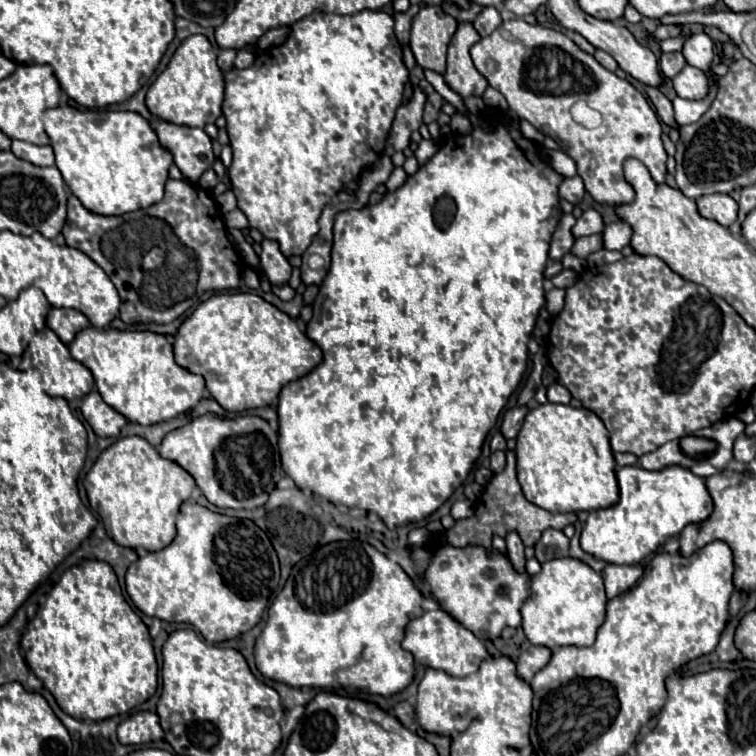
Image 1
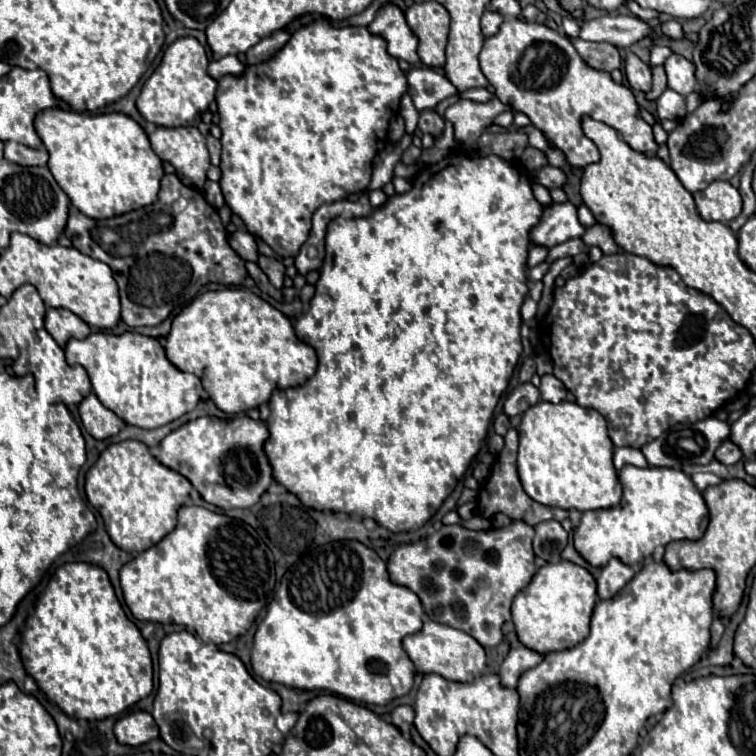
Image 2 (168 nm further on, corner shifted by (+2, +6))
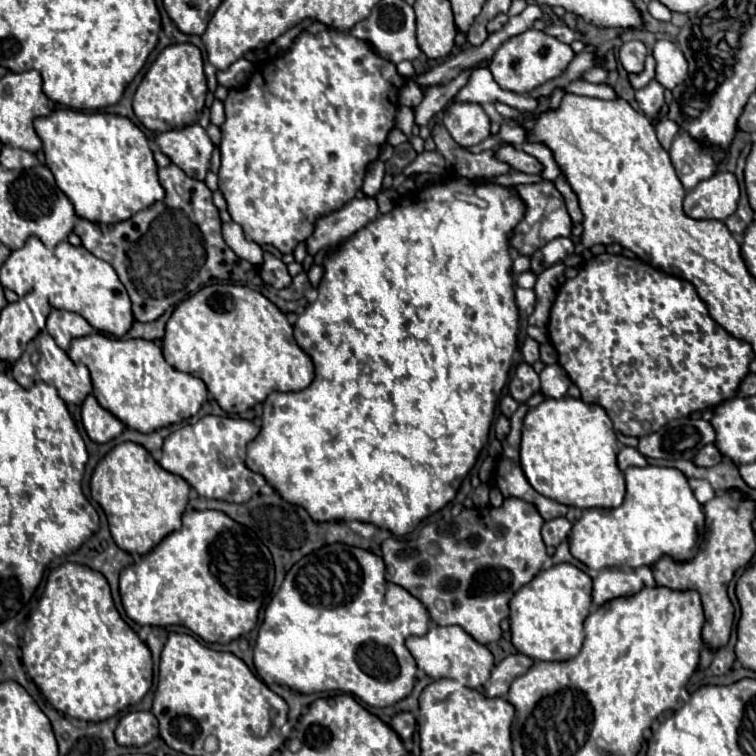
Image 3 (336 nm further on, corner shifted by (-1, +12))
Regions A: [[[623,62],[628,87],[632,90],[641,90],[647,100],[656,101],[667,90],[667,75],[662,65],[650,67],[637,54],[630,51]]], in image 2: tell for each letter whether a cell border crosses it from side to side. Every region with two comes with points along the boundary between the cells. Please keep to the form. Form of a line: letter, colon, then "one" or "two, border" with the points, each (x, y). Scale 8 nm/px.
A: two, border (652, 67), (650, 87), (647, 91), (643, 92)

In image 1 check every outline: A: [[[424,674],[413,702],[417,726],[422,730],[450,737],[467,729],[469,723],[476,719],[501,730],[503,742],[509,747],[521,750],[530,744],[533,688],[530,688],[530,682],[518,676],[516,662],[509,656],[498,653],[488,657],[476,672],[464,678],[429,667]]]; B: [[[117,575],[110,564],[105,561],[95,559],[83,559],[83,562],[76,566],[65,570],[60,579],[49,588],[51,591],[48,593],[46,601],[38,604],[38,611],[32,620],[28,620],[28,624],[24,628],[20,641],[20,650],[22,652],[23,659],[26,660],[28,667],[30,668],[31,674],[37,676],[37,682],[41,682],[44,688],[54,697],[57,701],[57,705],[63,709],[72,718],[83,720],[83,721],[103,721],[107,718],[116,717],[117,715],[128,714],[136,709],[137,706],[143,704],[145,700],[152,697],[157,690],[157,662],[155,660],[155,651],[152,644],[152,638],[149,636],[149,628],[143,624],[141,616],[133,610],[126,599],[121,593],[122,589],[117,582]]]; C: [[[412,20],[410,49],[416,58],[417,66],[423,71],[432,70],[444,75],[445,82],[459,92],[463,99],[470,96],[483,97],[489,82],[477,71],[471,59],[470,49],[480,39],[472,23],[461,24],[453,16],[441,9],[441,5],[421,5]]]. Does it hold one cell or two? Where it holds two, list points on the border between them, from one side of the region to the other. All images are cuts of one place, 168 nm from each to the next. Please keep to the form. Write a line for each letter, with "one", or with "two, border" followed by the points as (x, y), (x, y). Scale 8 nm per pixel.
A: one
B: one
C: two, border (459, 22), (448, 43), (444, 74)

